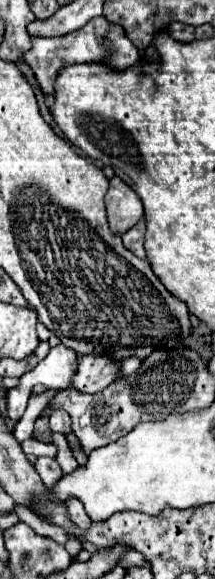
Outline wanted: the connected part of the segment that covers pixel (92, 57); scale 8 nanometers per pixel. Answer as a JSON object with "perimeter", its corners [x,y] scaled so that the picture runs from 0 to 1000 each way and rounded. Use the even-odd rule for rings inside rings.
{"perimeter":[[[433,29],[395,47],[284,64],[144,64],[144,78],[153,81],[107,95],[107,105],[135,109],[135,116],[153,119],[153,130],[228,174],[247,174],[256,168],[256,154],[247,154],[256,136],[274,123],[312,112],[479,109],[516,119],[591,119],[656,109],[647,85],[591,67],[572,47],[544,40],[507,40],[488,29]]]}

